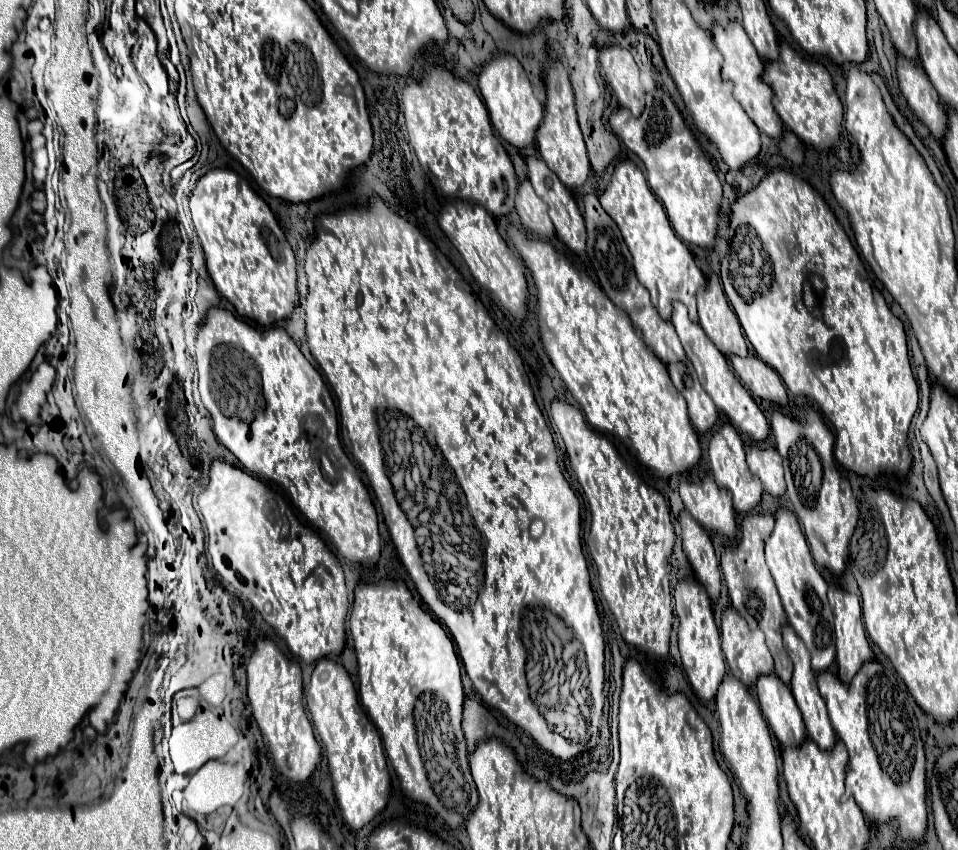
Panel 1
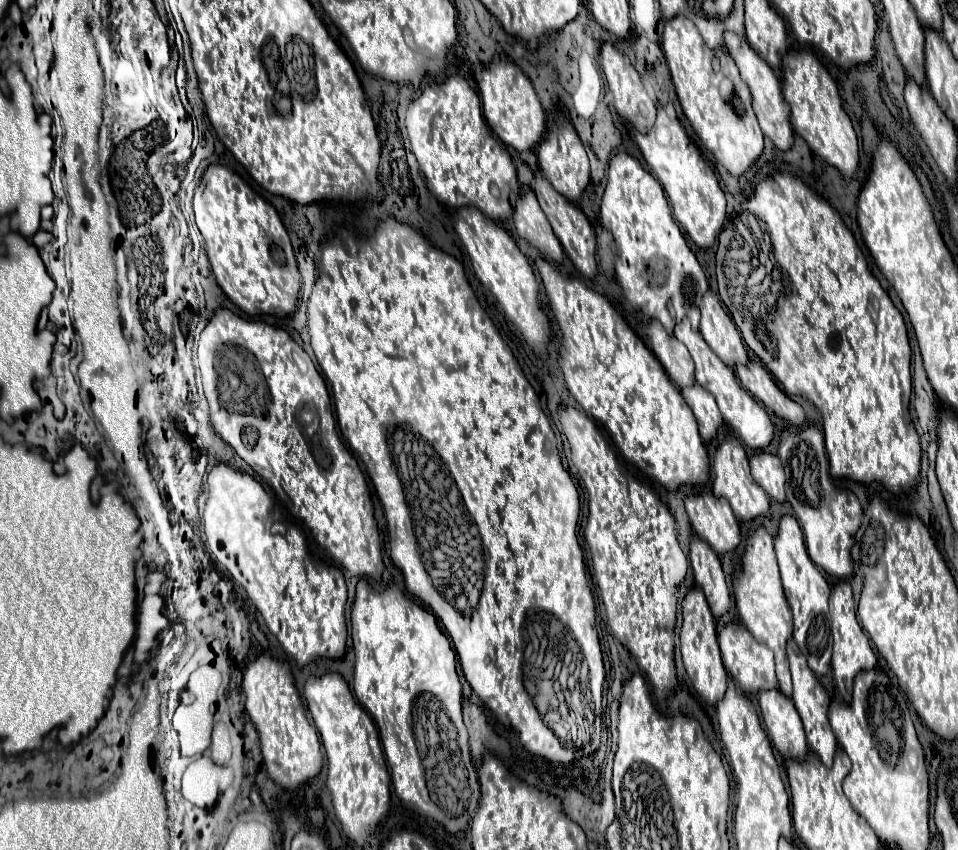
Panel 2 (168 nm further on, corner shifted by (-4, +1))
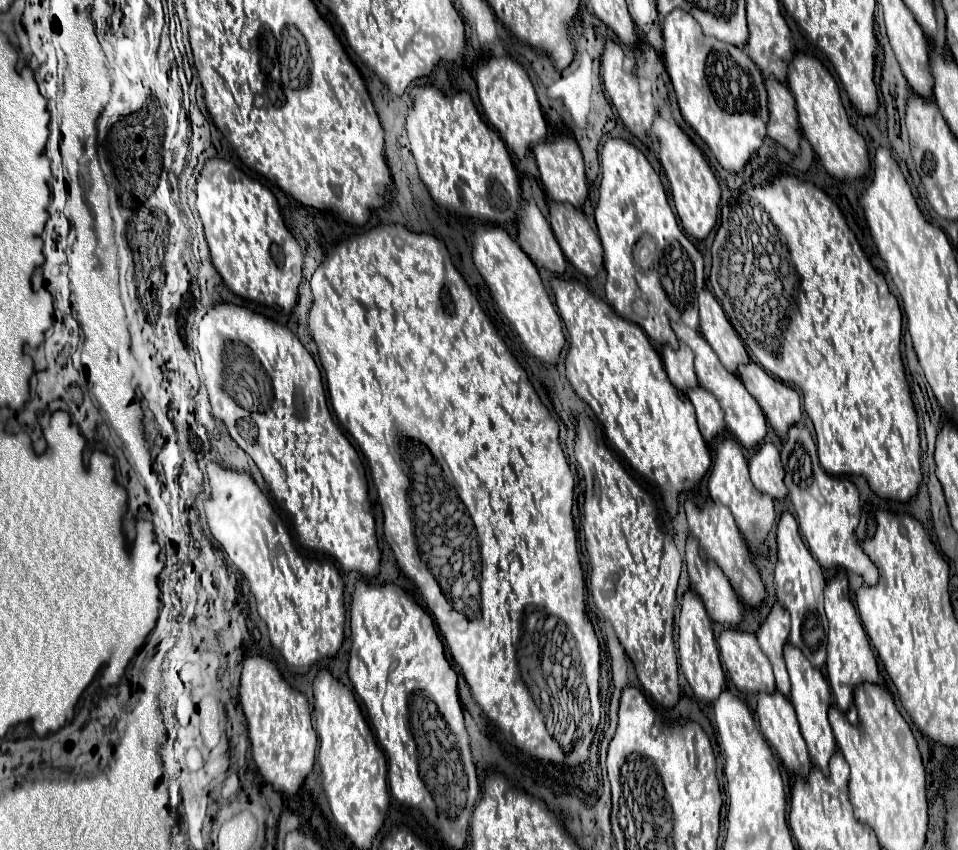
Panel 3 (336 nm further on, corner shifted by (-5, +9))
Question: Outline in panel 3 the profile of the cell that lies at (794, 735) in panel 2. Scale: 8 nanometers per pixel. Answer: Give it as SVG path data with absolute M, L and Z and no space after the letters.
M778 691L776 693L760 693L758 695L756 715L758 715L760 729L762 729L764 737L768 739L772 749L778 753L778 757L784 763L784 767L788 771L792 771L792 773L800 773L802 777L806 777L808 769L810 769L810 757L808 757L806 743L802 739L802 733L800 733L800 727L798 727L798 719L796 719L796 711L794 711L792 703Z

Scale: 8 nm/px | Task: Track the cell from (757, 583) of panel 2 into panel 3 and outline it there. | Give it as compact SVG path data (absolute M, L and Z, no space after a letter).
M776 601L774 607L772 607L772 611L768 613L768 617L764 619L762 627L758 629L756 637L760 641L762 651L768 655L768 659L774 665L776 687L786 697L790 695L790 679L788 679L784 657L782 657L782 647L788 641L788 633L790 633L790 617L788 617L788 611Z

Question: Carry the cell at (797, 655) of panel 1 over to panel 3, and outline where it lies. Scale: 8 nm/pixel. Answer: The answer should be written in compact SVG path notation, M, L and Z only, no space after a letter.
M790 643L784 645L784 659L786 659L790 681L792 681L790 701L796 709L800 731L802 731L802 737L804 737L808 751L810 751L810 759L816 767L822 769L822 773L828 773L828 761L830 761L832 753L836 751L836 739L834 739L832 727L828 723L828 707L832 703L830 685L824 679L824 675L820 671L816 671L812 667L812 663L804 657L804 653L800 653L800 649L796 649L794 645L790 645Z

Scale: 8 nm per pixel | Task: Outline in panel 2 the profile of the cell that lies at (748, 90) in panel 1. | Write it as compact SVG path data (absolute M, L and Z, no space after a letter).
M731 31L725 33L725 47L727 47L727 53L735 59L743 81L751 89L753 109L755 109L755 115L759 119L759 125L761 125L765 137L769 137L775 143L775 147L781 149L781 151L789 149L793 145L793 127L791 127L791 121L789 121L789 105L783 99L779 79L775 77L775 73L771 71L771 67L767 67L765 61L759 55L755 55L755 51L747 45L747 41L739 39L735 33L731 33Z

